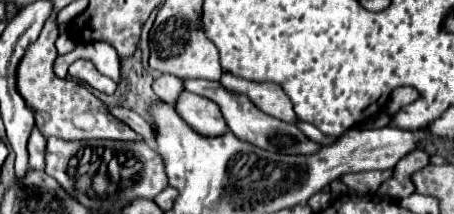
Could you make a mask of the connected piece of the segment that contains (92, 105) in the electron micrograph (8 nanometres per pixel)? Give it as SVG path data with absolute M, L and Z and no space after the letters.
M55 16L49 18L49 22L43 26L39 38L35 44L29 46L27 54L23 56L19 68L17 68L17 88L21 92L21 96L29 102L29 106L33 108L35 112L35 122L37 126L41 128L41 132L45 136L57 136L57 138L63 138L63 140L89 140L89 138L105 138L105 140L123 140L123 142L139 142L143 140L141 136L137 136L129 126L125 126L123 122L115 120L109 112L107 112L107 106L95 98L85 86L65 78L57 78L53 74L53 58L57 58L57 50L55 50L55 40L57 40L59 32L57 32L57 22L55 22Z

